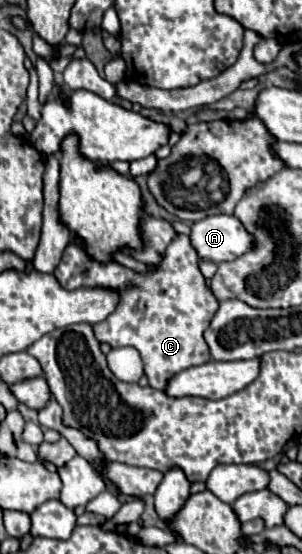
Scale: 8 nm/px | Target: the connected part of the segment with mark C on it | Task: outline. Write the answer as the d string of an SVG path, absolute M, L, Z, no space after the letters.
M176 234L158 264L148 264L150 272L134 272L116 262L98 262L84 248L68 244L54 276L66 290L110 288L118 292L114 314L92 326L94 336L98 342L106 342L112 348L136 348L142 356L150 386L164 390L174 374L212 360L204 330L210 326L220 304L206 286L206 280L198 270L198 260L198 254L190 250L190 238L184 234Z

